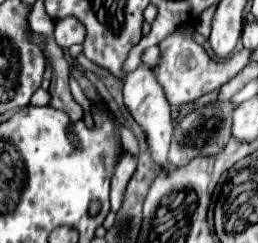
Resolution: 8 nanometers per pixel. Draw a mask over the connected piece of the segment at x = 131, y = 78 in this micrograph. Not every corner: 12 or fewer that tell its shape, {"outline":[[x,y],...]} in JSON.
{"outline":[[154,69],[124,81],[124,105],[146,131],[150,155],[168,167],[170,103]]}

